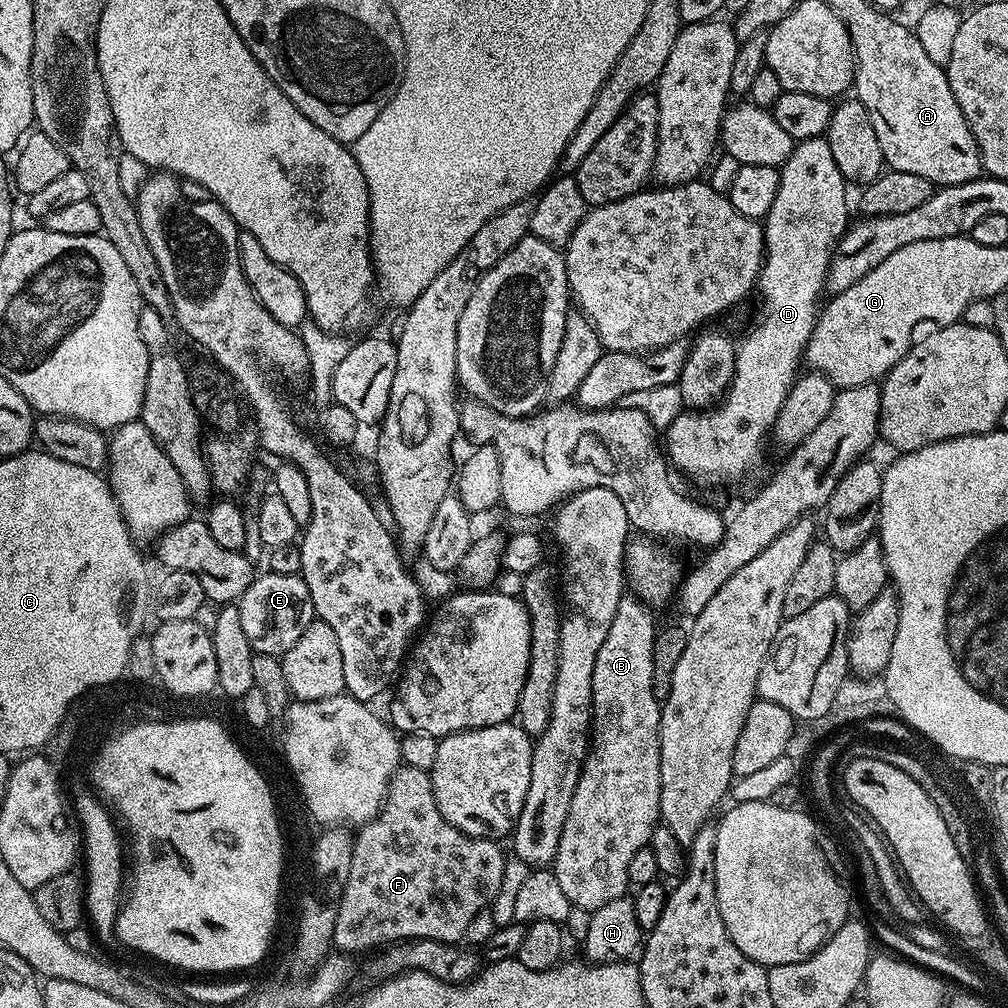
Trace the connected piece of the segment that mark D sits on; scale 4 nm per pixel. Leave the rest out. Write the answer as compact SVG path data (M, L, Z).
M815 136L809 140L801 140L793 147L790 158L780 167L780 181L778 182L778 198L774 198L774 206L770 206L767 216L762 221L764 229L764 264L760 268L760 278L758 281L758 293L760 292L760 305L756 308L756 325L745 334L736 344L736 373L732 375L732 386L724 394L723 400L711 410L684 410L680 416L674 418L666 429L668 435L668 448L666 444L666 456L670 461L671 467L676 468L684 476L689 476L692 480L697 480L700 484L713 484L718 488L721 484L738 484L746 479L751 472L756 472L764 464L764 443L770 440L776 427L776 419L786 402L788 393L792 391L792 385L798 379L798 373L802 368L804 359L804 347L810 342L812 331L816 325L816 318L820 314L822 299L820 295L825 295L828 283L828 267L832 261L832 252L836 249L836 244L841 236L848 231L850 217L848 217L848 192L846 181L842 170L838 170L838 162L834 162L834 154L830 154L830 146L824 136Z

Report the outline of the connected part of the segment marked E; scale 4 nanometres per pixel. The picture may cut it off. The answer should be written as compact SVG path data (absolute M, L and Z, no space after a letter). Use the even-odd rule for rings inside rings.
M265 571L263 575L257 575L253 579L252 585L240 597L238 601L240 620L244 624L246 638L252 641L253 653L283 658L290 650L290 646L294 646L294 642L298 642L298 638L302 638L302 634L312 625L316 616L314 602L310 598L310 590L301 576L283 576L270 571Z

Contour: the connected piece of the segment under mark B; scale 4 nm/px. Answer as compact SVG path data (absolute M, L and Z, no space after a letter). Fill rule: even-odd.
M625 594L618 602L618 611L614 614L614 622L610 622L610 631L606 634L606 642L602 642L598 650L598 658L594 658L594 678L592 679L592 730L588 745L588 757L584 759L584 765L578 778L578 786L574 790L574 798L570 798L570 814L566 814L566 826L562 828L562 838L558 842L556 858L550 868L555 872L558 883L570 898L573 909L585 908L585 913L591 914L597 908L606 906L606 902L614 902L614 898L625 895L629 891L628 871L630 862L638 850L649 847L652 832L661 823L660 818L660 710L661 701L652 693L652 675L654 674L654 642L658 631L658 623L654 617L653 609L645 604L635 594Z

